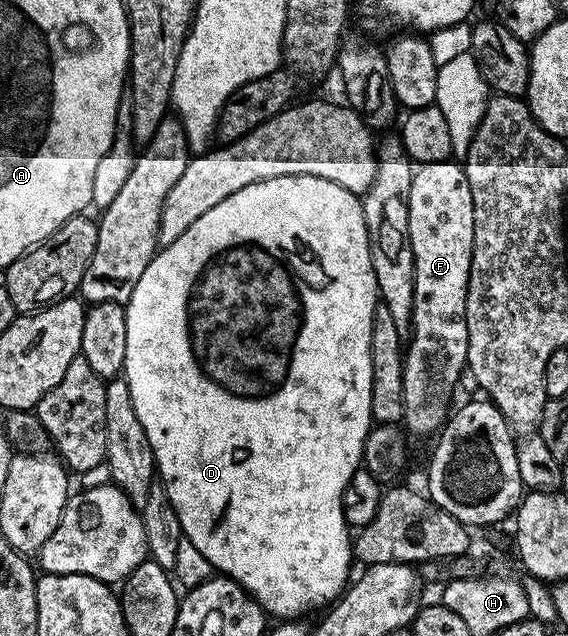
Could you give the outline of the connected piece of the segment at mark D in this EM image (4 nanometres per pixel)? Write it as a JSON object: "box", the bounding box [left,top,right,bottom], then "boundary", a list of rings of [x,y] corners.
{"box":[123,175,379,619],"boundary":[[[287,175],[267,179],[259,183],[251,183],[235,195],[227,195],[223,203],[215,203],[207,215],[199,215],[175,243],[158,248],[154,257],[147,263],[147,269],[135,284],[128,304],[125,305],[127,315],[127,355],[125,356],[125,368],[123,376],[127,387],[131,391],[131,403],[135,406],[135,415],[139,415],[139,423],[143,423],[143,431],[147,431],[147,443],[151,443],[153,463],[159,484],[167,491],[167,499],[171,499],[171,507],[175,507],[175,515],[179,515],[181,532],[199,552],[211,562],[218,574],[227,576],[232,581],[238,581],[245,592],[250,593],[258,601],[266,614],[277,616],[277,619],[297,619],[300,613],[309,613],[320,605],[332,606],[333,602],[345,592],[350,584],[349,568],[355,565],[353,556],[353,542],[351,530],[343,515],[343,491],[356,469],[362,468],[365,456],[365,440],[371,428],[373,416],[371,415],[371,319],[375,307],[379,303],[377,296],[377,284],[375,283],[375,271],[371,267],[371,251],[367,243],[367,229],[361,210],[361,197],[358,194],[347,191],[327,179],[319,179],[311,175]]]}

